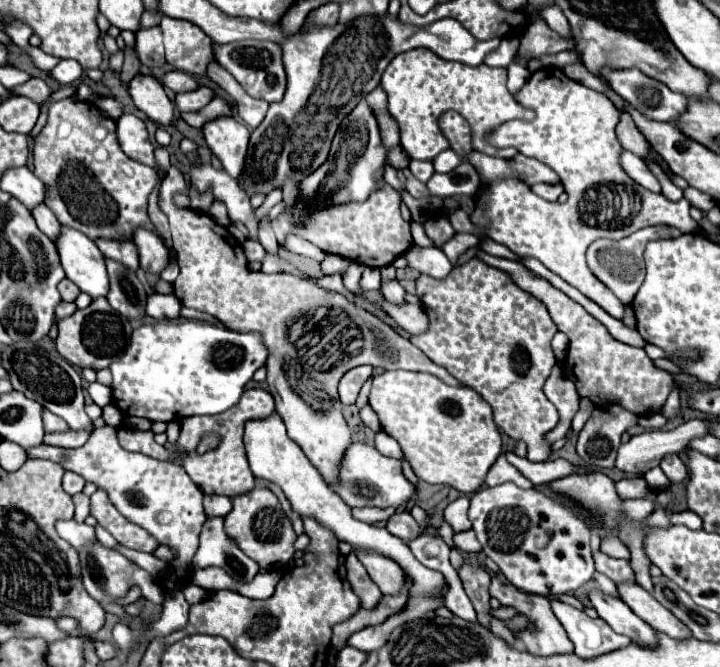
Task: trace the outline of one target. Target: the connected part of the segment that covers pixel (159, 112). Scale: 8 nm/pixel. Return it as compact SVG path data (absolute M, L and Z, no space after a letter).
M137 74L129 82L129 94L131 94L135 106L141 112L145 112L151 120L165 124L165 126L171 122L175 106L169 100L169 96L165 94L165 88L157 78Z

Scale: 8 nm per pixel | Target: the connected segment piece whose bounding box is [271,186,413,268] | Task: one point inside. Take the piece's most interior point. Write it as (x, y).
(373, 232)

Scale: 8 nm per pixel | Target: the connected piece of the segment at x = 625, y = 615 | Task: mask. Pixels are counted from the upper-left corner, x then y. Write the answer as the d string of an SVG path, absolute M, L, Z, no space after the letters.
M593 590L589 594L589 600L597 610L599 618L603 618L617 634L629 636L637 646L645 646L645 648L657 644L655 630L649 624L645 624L637 614L633 614L633 610L623 600L607 596L599 590Z

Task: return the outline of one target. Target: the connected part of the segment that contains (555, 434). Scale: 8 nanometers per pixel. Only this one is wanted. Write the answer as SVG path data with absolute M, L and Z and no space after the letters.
M559 366L553 368L551 376L545 382L545 396L553 402L553 406L559 412L559 424L557 428L553 428L545 438L547 442L555 442L565 438L567 430L571 428L571 420L575 416L575 412L579 410L579 394L575 390L575 384L563 374L563 370Z

